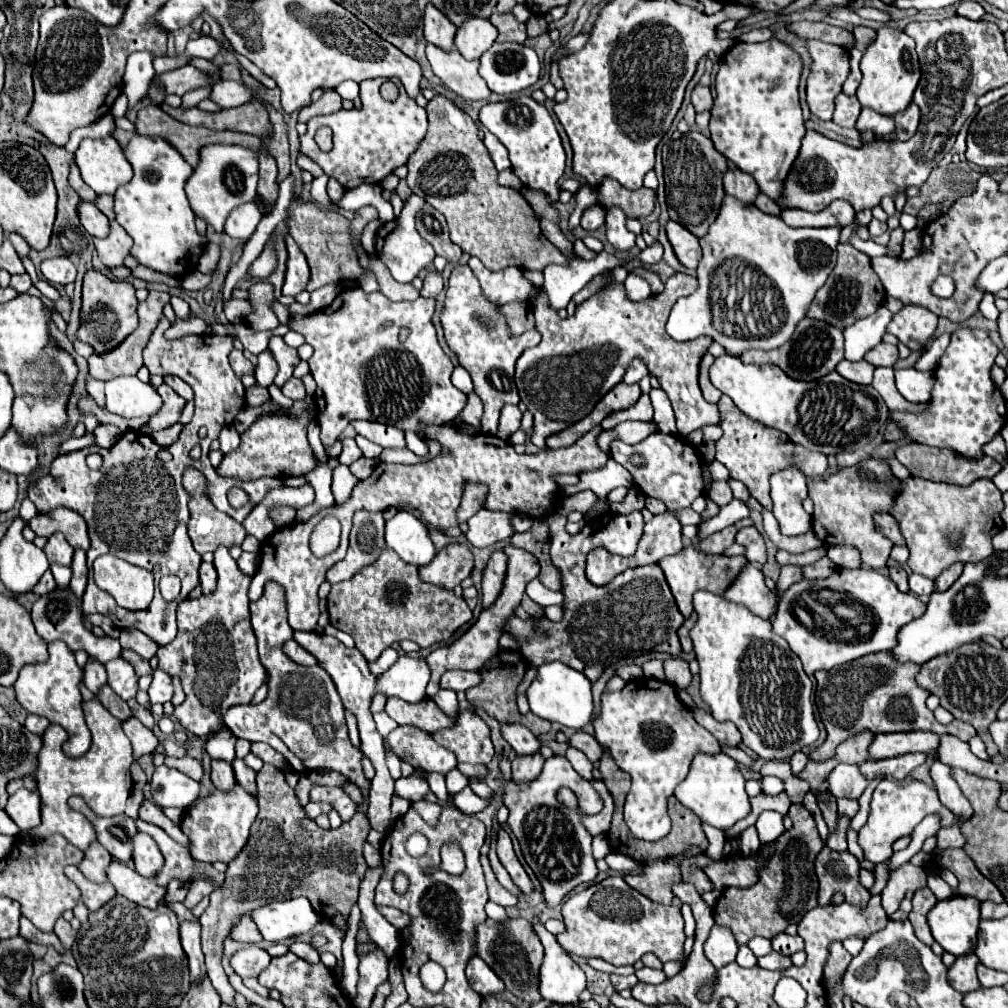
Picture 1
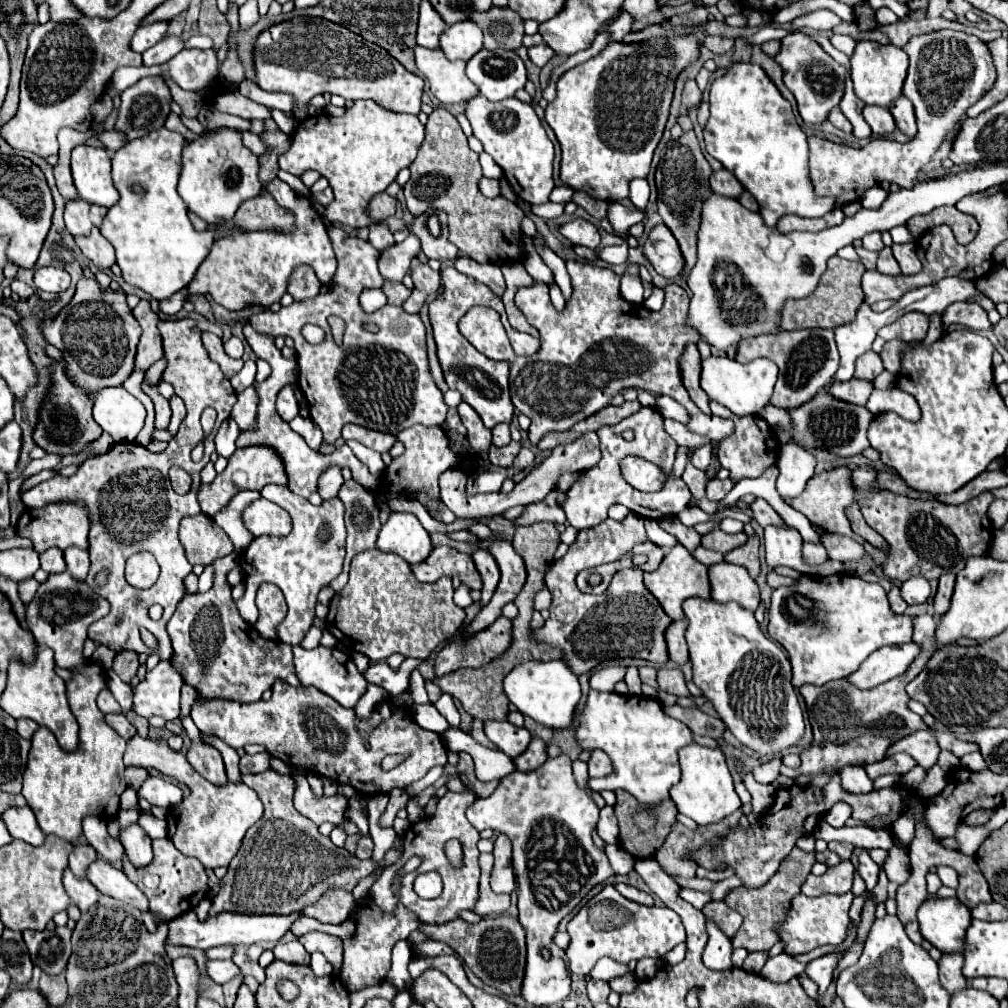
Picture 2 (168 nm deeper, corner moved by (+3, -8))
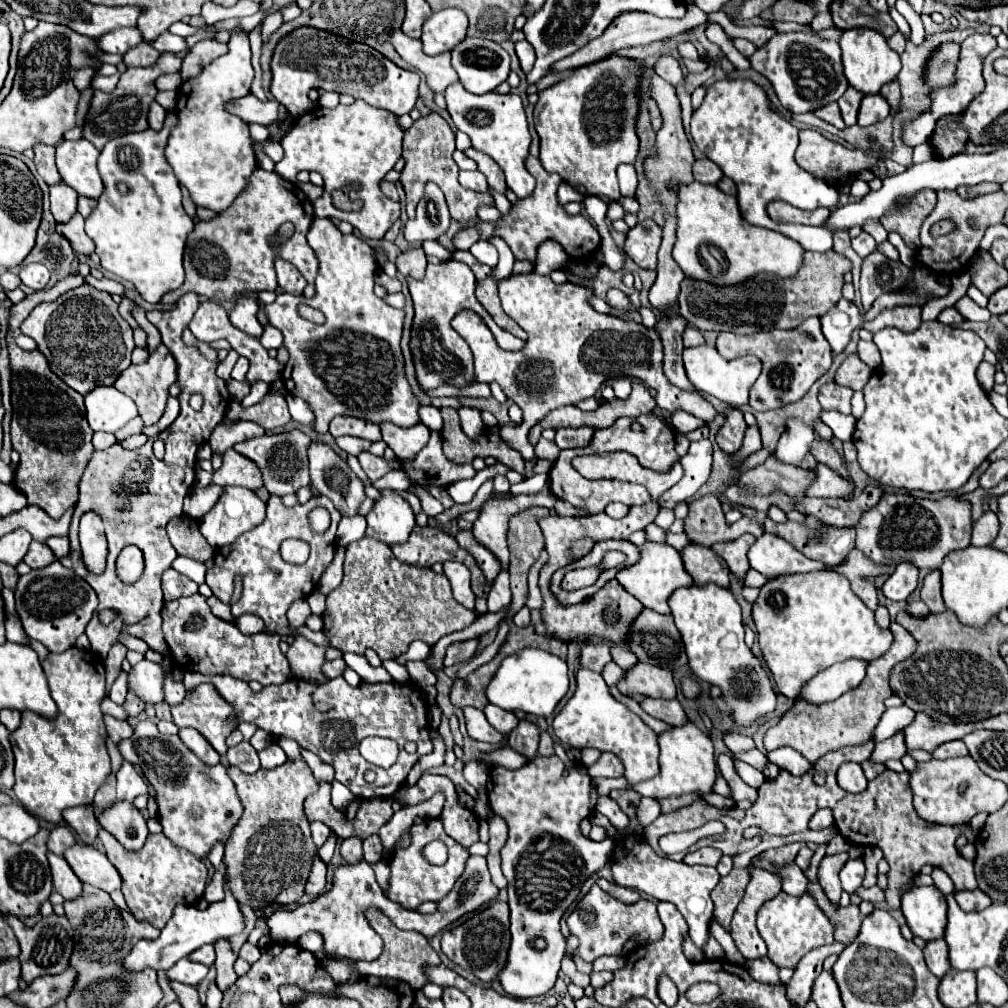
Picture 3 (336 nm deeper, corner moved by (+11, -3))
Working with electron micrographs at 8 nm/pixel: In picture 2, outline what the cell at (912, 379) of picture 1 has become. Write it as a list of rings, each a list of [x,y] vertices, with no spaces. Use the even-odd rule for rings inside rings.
[[[893,387],[887,391],[875,389],[867,401],[867,409],[871,409],[871,413],[875,413],[875,415],[885,413],[885,411],[893,411],[907,421],[917,421],[921,417],[921,409],[919,409],[917,399],[899,387]]]

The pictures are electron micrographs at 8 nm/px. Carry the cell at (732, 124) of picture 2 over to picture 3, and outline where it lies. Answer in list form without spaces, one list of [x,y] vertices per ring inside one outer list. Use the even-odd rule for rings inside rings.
[[[719,80],[707,88],[707,96],[703,104],[693,112],[691,136],[697,148],[709,160],[713,160],[723,170],[725,176],[729,176],[735,182],[739,210],[749,224],[781,232],[791,240],[799,242],[801,248],[805,250],[817,250],[817,252],[831,250],[833,240],[827,228],[781,224],[769,220],[765,208],[771,200],[783,200],[795,208],[815,210],[821,206],[825,208],[835,206],[839,202],[837,198],[839,192],[833,186],[829,188],[823,180],[815,178],[795,162],[799,130],[769,108],[769,98],[765,96],[763,90],[759,90],[759,118],[753,116],[755,116],[755,98],[751,86],[745,80]],[[729,94],[735,100],[729,100]]]

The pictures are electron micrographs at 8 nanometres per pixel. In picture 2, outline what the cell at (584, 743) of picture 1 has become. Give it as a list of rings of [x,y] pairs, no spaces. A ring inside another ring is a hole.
[[[599,749],[591,751],[591,759],[587,761],[587,765],[589,765],[589,777],[605,777],[611,773],[609,757]]]

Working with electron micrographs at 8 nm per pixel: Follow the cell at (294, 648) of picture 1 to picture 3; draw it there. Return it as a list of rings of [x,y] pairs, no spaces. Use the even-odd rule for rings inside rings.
[[[201,594],[165,602],[161,616],[167,646],[181,670],[201,674],[229,674],[245,682],[257,680],[263,686],[283,684],[287,678],[291,678],[289,662],[279,650],[277,634],[241,634],[233,622],[217,620]]]

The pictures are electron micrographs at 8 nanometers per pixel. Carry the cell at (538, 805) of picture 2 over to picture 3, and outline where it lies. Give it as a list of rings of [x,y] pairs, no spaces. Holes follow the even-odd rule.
[[[537,756],[519,770],[507,770],[503,766],[491,766],[489,770],[489,806],[495,814],[503,816],[509,826],[509,838],[501,848],[501,860],[503,874],[509,880],[507,890],[511,908],[511,948],[507,964],[497,978],[503,990],[515,998],[537,998],[553,988],[557,972],[561,968],[561,958],[565,956],[565,936],[561,934],[559,920],[575,902],[583,880],[601,870],[609,860],[609,852],[613,852],[613,842],[591,842],[581,834],[579,822],[591,812],[591,778],[577,768],[569,770],[567,774],[565,770],[565,764],[557,756]],[[535,938],[543,938],[547,942],[547,948],[535,950],[531,946],[531,940]]]

